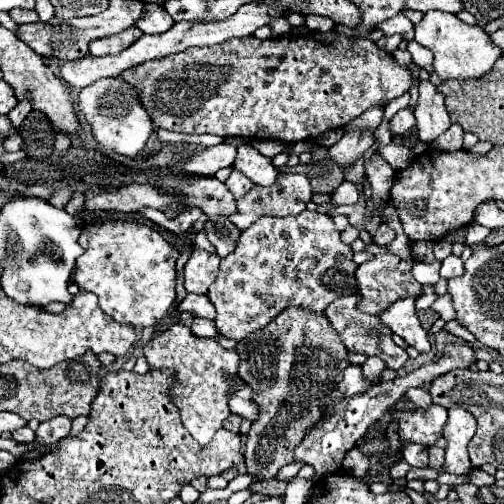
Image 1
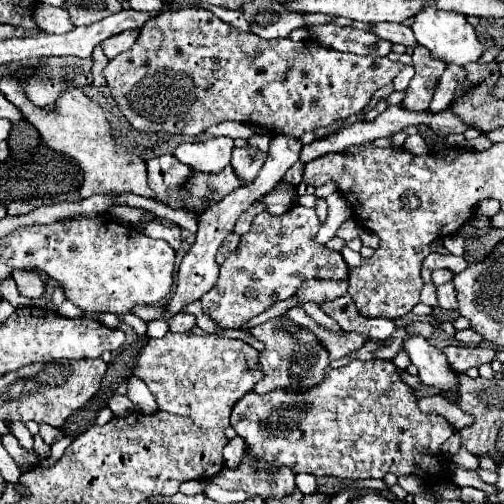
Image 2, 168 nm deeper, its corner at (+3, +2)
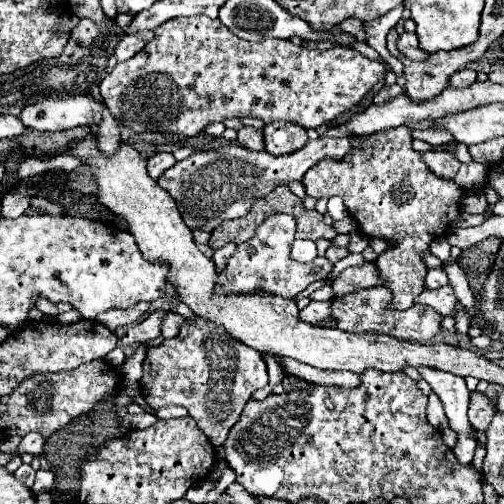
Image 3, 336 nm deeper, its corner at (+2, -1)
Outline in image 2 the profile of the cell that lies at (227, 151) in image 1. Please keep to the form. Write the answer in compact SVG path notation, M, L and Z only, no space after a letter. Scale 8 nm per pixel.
M211 137L199 143L185 143L175 149L175 157L193 167L195 171L217 173L231 163L233 139L229 137Z

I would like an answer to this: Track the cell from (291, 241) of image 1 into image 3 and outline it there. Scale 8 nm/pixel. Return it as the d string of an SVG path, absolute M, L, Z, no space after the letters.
M272 214L266 218L258 230L256 236L250 238L250 242L238 244L238 250L230 256L226 270L218 274L218 290L214 294L278 294L282 298L294 298L300 294L306 286L310 286L316 280L326 280L334 264L326 258L316 258L314 262L296 262L290 258L290 246L294 240L296 222L290 214Z

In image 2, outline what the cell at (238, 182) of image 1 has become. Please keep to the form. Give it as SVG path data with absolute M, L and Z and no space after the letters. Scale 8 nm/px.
M245 145L245 147L235 147L233 149L231 165L237 171L237 175L241 175L245 179L245 183L251 183L251 179L255 179L259 169L263 167L265 159L267 159L267 155L261 149Z

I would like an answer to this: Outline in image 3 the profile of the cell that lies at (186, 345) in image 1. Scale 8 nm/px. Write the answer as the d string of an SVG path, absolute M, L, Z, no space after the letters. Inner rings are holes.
M204 318L188 320L176 338L164 340L160 346L150 346L142 366L144 376L140 386L146 404L154 410L162 406L184 406L214 446L224 444L228 430L238 422L244 404L258 388L268 384L268 370L262 354L242 346L242 342L226 334L222 326L216 326ZM182 340L190 346L188 350L184 350ZM202 346L206 350L202 350Z

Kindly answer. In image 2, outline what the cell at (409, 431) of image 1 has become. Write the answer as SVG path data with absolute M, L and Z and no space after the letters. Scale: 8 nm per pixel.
M371 359L371 361L351 361L349 365L345 367L339 367L339 369L333 369L325 379L323 383L319 383L317 387L311 387L307 391L285 391L285 389L275 389L267 395L257 395L257 393L249 393L249 395L243 395L243 399L237 401L237 407L233 407L233 415L231 415L231 427L235 429L235 433L239 437L243 437L245 441L245 447L247 451L251 451L255 455L255 435L271 435L271 443L269 443L269 449L271 449L271 463L277 465L277 467L289 467L293 473L311 473L315 477L323 477L323 475L333 475L333 477L339 477L339 479L383 479L387 473L395 473L395 475L413 475L413 477L419 477L421 481L427 481L425 485L431 485L431 483L437 483L437 485L447 485L447 483L453 483L451 481L451 473L447 467L439 467L441 465L441 445L453 435L453 429L449 427L449 423L437 415L437 413L423 413L417 405L417 397L413 393L413 389L401 379L399 375L399 369L391 363L391 361L385 361L385 359Z

